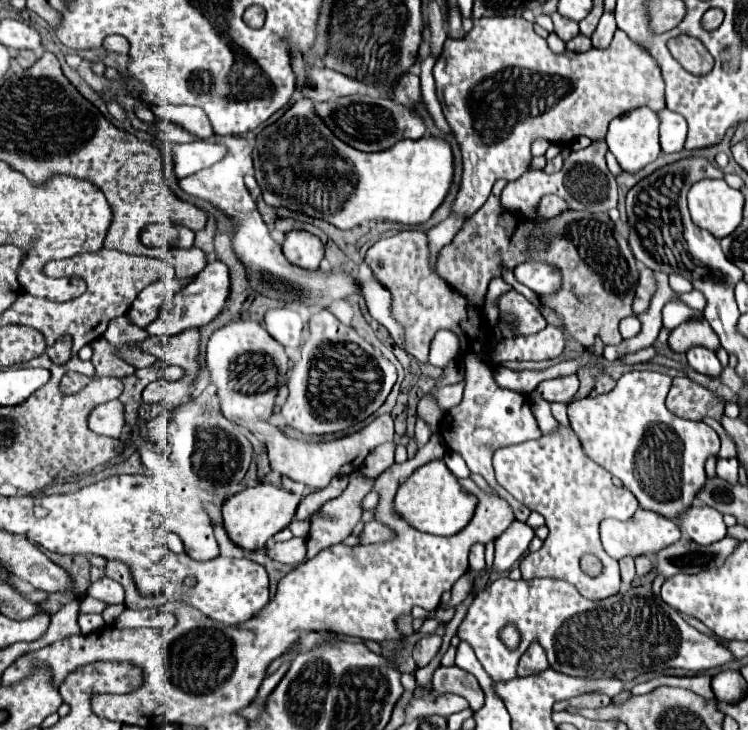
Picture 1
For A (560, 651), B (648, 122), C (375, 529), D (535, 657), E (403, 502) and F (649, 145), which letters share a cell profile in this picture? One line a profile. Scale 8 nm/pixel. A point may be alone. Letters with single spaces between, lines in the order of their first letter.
A
B F
C
D
E

